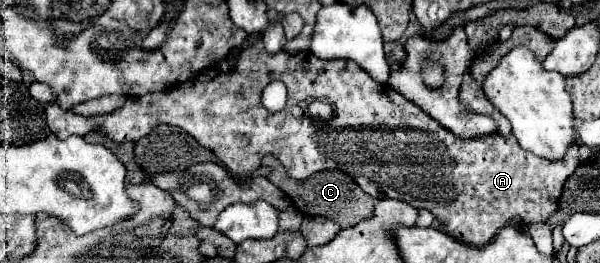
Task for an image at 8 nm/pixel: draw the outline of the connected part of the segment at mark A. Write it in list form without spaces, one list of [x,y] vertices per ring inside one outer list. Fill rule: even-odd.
[[[262,42],[246,46],[230,72],[218,74],[208,82],[188,80],[182,86],[166,92],[146,94],[142,98],[132,96],[118,110],[88,118],[98,124],[98,132],[114,142],[136,142],[152,132],[160,120],[172,126],[180,126],[190,132],[200,146],[212,150],[224,162],[228,172],[238,180],[258,170],[266,154],[274,154],[286,166],[288,174],[296,180],[304,180],[320,170],[330,168],[346,172],[364,192],[380,200],[396,198],[414,208],[426,208],[446,228],[446,234],[470,246],[488,244],[498,234],[498,230],[514,218],[520,218],[526,224],[546,222],[548,216],[556,212],[562,184],[580,164],[578,144],[572,144],[564,158],[546,160],[522,150],[514,134],[510,134],[508,138],[500,134],[488,134],[472,140],[460,138],[440,122],[430,118],[426,112],[422,112],[418,106],[414,106],[410,100],[400,96],[388,84],[374,82],[352,60],[320,60],[312,52],[288,54],[284,50],[270,56],[266,54]],[[272,80],[280,80],[288,88],[288,106],[276,114],[268,112],[260,102],[262,90]],[[312,100],[328,102],[334,108],[334,118],[326,124],[312,122],[306,116],[306,106]]]

